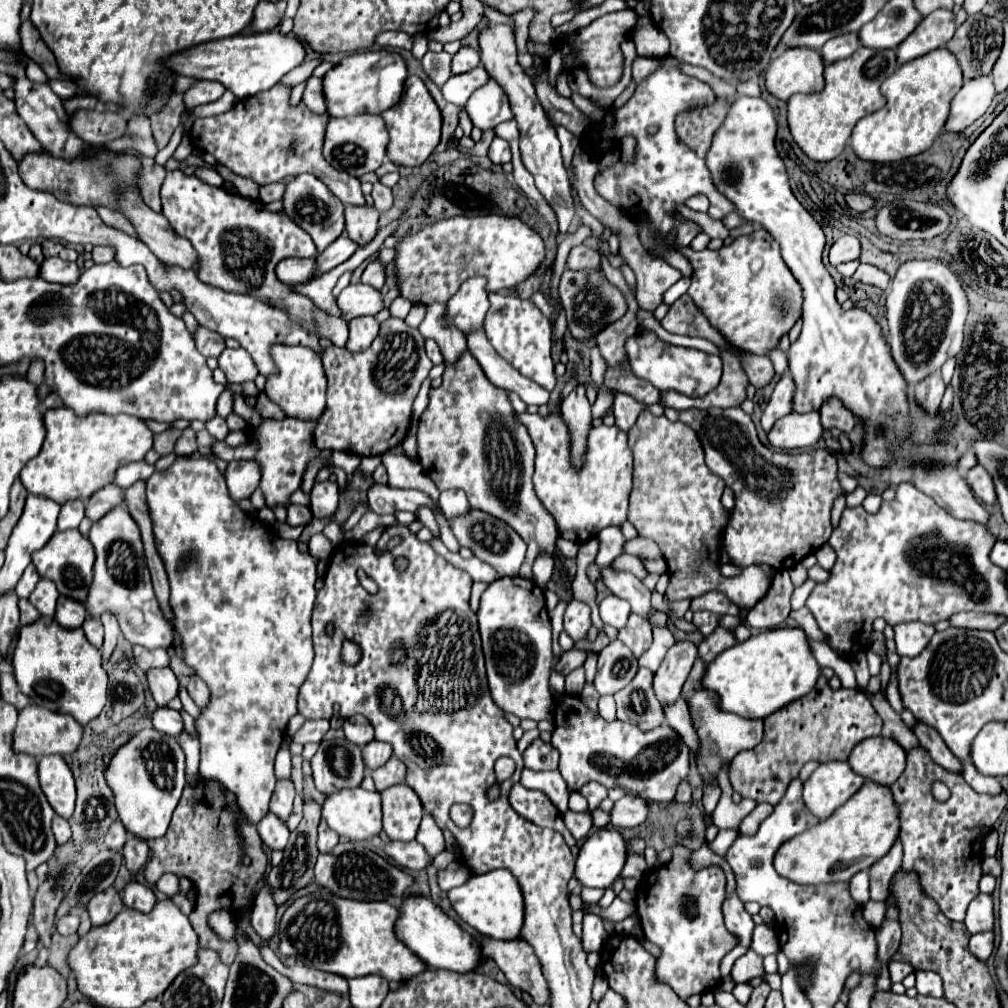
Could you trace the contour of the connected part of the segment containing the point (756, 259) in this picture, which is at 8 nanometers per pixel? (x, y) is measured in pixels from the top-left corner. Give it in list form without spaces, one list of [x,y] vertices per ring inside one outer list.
[[[755,233],[751,241],[733,241],[719,251],[705,249],[697,253],[689,249],[685,253],[681,249],[681,253],[689,257],[695,269],[687,293],[735,349],[765,355],[801,317],[801,287],[781,259],[777,241],[771,241],[771,237]]]

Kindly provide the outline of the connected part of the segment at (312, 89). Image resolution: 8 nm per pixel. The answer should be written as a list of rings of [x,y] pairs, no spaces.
[[[309,77],[305,93],[303,93],[303,101],[313,113],[325,113],[327,111],[327,99],[323,95],[323,79]]]

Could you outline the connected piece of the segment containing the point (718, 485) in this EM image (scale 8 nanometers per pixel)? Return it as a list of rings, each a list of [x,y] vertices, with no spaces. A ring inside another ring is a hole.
[[[641,411],[627,435],[633,451],[633,489],[627,519],[635,525],[639,537],[659,545],[669,573],[667,597],[679,601],[719,591],[741,609],[753,607],[767,593],[769,581],[757,567],[749,567],[733,579],[723,577],[719,571],[719,545],[731,511],[721,505],[725,481],[707,469],[697,433],[685,423],[669,421],[665,415],[655,417]]]

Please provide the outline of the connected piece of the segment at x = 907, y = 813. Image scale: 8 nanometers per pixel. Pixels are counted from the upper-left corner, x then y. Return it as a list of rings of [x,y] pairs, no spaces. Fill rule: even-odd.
[[[915,747],[907,753],[907,767],[891,789],[893,799],[901,809],[899,839],[903,843],[903,865],[899,871],[915,871],[923,893],[939,905],[941,913],[951,921],[963,921],[967,905],[979,895],[977,885],[983,875],[983,839],[1003,813],[1007,793],[1001,791],[999,795],[983,795],[973,791],[959,773],[937,765],[925,747]],[[937,777],[943,777],[943,783],[951,791],[951,797],[943,803],[931,793],[931,785]]]

